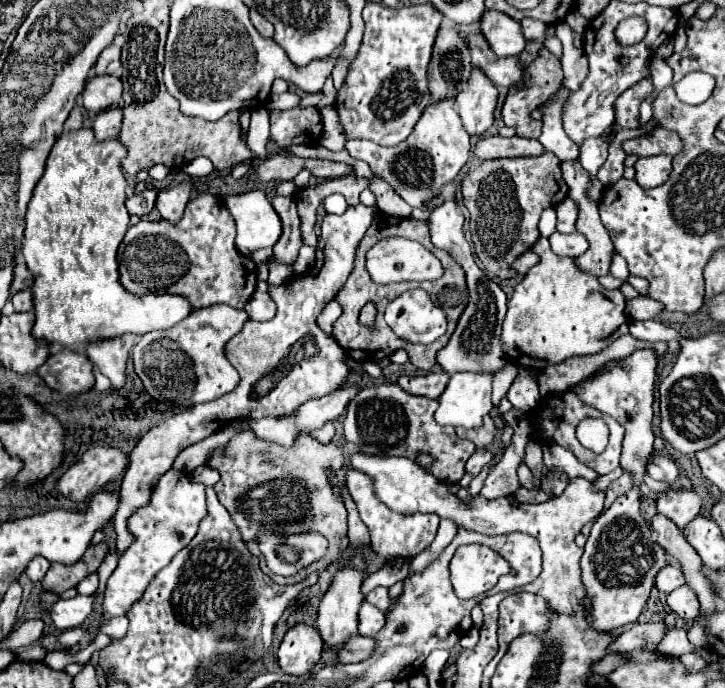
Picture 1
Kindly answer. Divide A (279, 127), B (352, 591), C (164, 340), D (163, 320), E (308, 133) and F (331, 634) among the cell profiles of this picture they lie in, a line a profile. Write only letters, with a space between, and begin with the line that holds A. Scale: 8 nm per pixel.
A E
B F
C
D

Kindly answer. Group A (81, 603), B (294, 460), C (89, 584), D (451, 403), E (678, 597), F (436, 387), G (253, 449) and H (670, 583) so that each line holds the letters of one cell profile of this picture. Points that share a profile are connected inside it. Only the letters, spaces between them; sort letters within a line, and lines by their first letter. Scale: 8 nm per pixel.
A
B G
C
D
E
F
H

